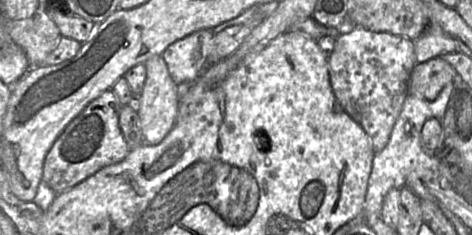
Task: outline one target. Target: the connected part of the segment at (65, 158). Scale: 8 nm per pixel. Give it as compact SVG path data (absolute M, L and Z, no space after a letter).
M112 89L91 101L62 131L48 151L42 180L57 194L62 193L99 169L122 161L129 148L119 127L120 104Z

